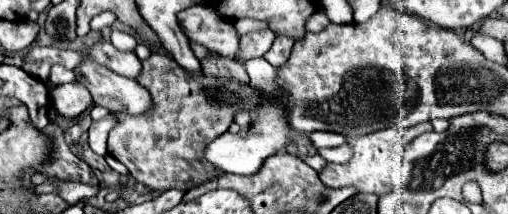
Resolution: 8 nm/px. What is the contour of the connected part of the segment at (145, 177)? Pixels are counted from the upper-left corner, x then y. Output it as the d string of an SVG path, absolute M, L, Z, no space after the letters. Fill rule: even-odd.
M151 54L147 60L143 60L143 70L141 76L137 78L137 82L149 90L153 106L151 110L147 110L145 114L139 116L131 116L131 114L119 114L113 112L117 124L115 128L109 132L109 140L107 140L107 152L117 158L121 164L127 166L129 174L141 182L143 186L147 186L149 190L191 190L199 184L205 184L213 178L219 178L223 172L219 172L215 166L211 166L209 162L205 162L203 158L203 150L207 148L207 144L211 140L215 140L217 136L221 136L223 132L227 132L233 114L239 110L255 110L261 102L261 96L255 92L255 88L251 88L249 84L237 84L237 82L225 82L225 80L215 80L209 78L205 74L201 76L189 76L187 72L183 72L183 68L179 68L179 64L175 64L175 60L167 54Z

